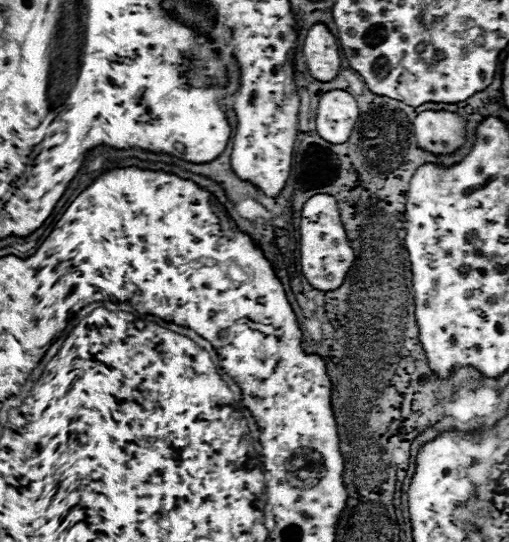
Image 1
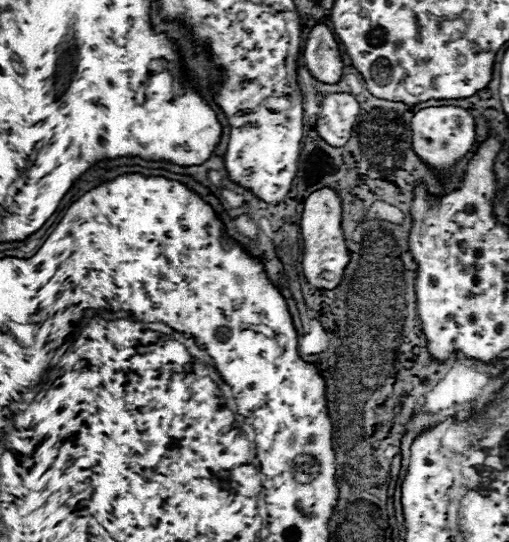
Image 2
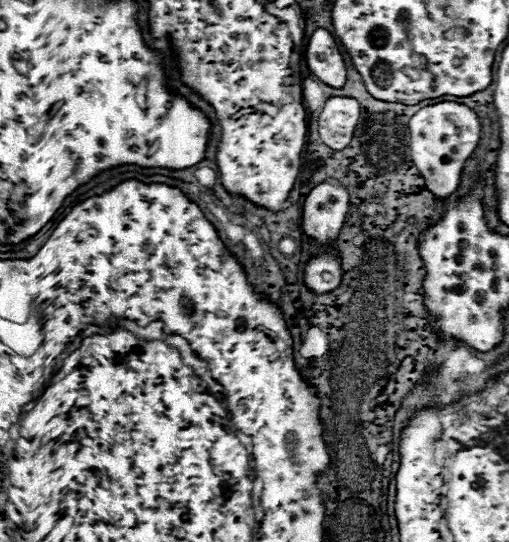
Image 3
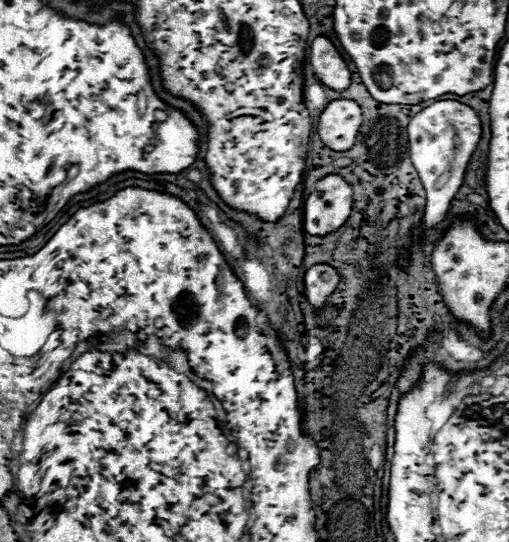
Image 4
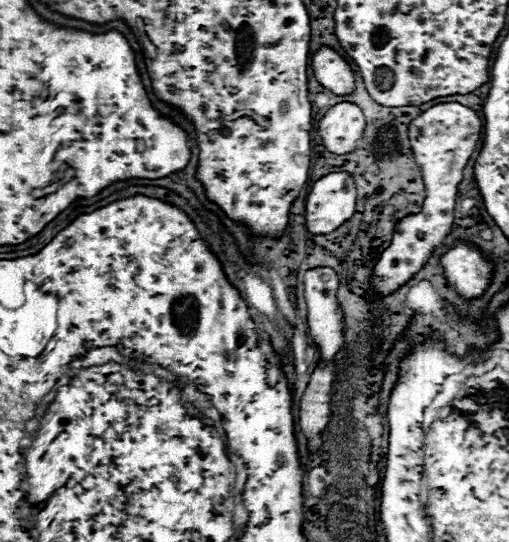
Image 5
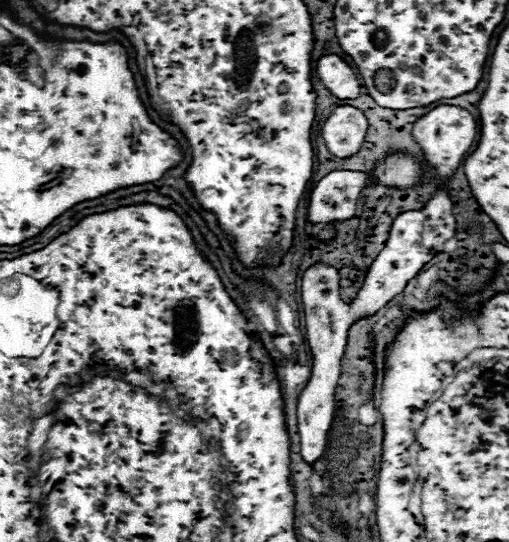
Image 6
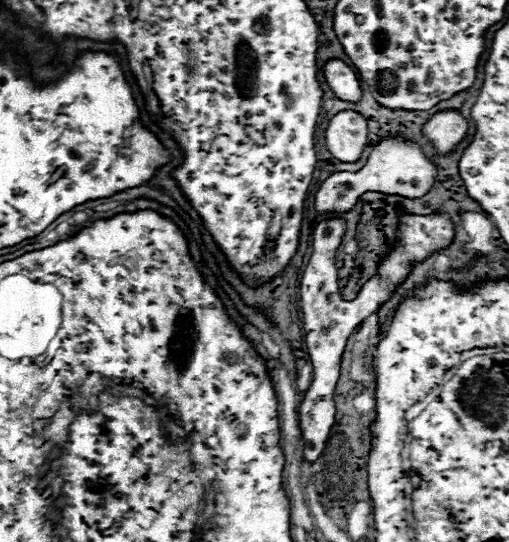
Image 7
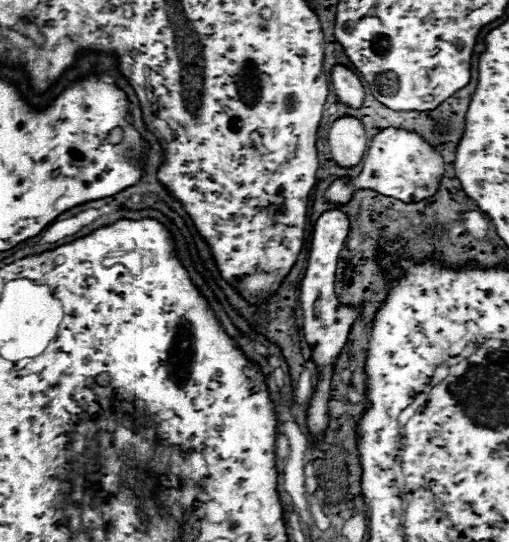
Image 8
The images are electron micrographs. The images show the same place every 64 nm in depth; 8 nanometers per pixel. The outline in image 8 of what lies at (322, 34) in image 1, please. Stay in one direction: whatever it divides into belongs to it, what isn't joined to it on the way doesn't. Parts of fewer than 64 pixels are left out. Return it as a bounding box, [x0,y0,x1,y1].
[330,64,364,108]

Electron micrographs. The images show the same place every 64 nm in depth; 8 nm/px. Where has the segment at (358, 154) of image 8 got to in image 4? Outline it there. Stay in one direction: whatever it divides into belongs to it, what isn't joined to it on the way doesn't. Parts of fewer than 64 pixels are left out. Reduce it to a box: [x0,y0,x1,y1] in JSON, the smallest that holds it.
[318,100,362,152]

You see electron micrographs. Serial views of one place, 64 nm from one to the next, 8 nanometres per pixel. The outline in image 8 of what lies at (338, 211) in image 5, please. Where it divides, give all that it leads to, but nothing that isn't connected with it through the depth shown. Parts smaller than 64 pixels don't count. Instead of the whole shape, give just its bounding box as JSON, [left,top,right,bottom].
[324,128,444,204]

